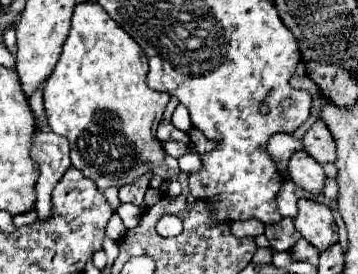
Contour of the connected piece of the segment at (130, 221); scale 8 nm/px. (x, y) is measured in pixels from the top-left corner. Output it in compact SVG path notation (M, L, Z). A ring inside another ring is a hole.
M120 204L120 208L118 208L118 214L120 214L124 226L130 230L130 228L134 228L134 226L139 223L143 211L140 208L136 208L136 206Z

